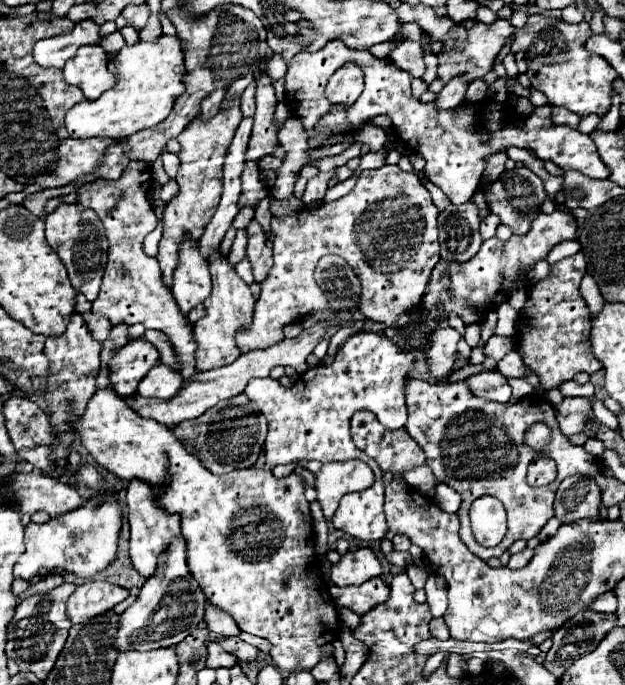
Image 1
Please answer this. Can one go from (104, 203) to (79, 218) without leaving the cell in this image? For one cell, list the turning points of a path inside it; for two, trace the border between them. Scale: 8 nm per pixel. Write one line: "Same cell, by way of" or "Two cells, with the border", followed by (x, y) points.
Two cells, with the border (76, 203), (84, 206), (86, 209), (91, 209), (102, 220), (104, 233), (109, 243), (108, 262), (105, 266), (98, 296)

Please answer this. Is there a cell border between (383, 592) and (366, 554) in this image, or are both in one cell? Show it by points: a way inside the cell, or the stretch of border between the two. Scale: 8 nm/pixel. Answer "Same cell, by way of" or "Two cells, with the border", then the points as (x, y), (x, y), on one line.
Two cells, with the border (331, 584), (334, 584), (338, 587), (360, 586), (366, 583), (366, 581), (372, 580), (373, 578), (380, 576)

